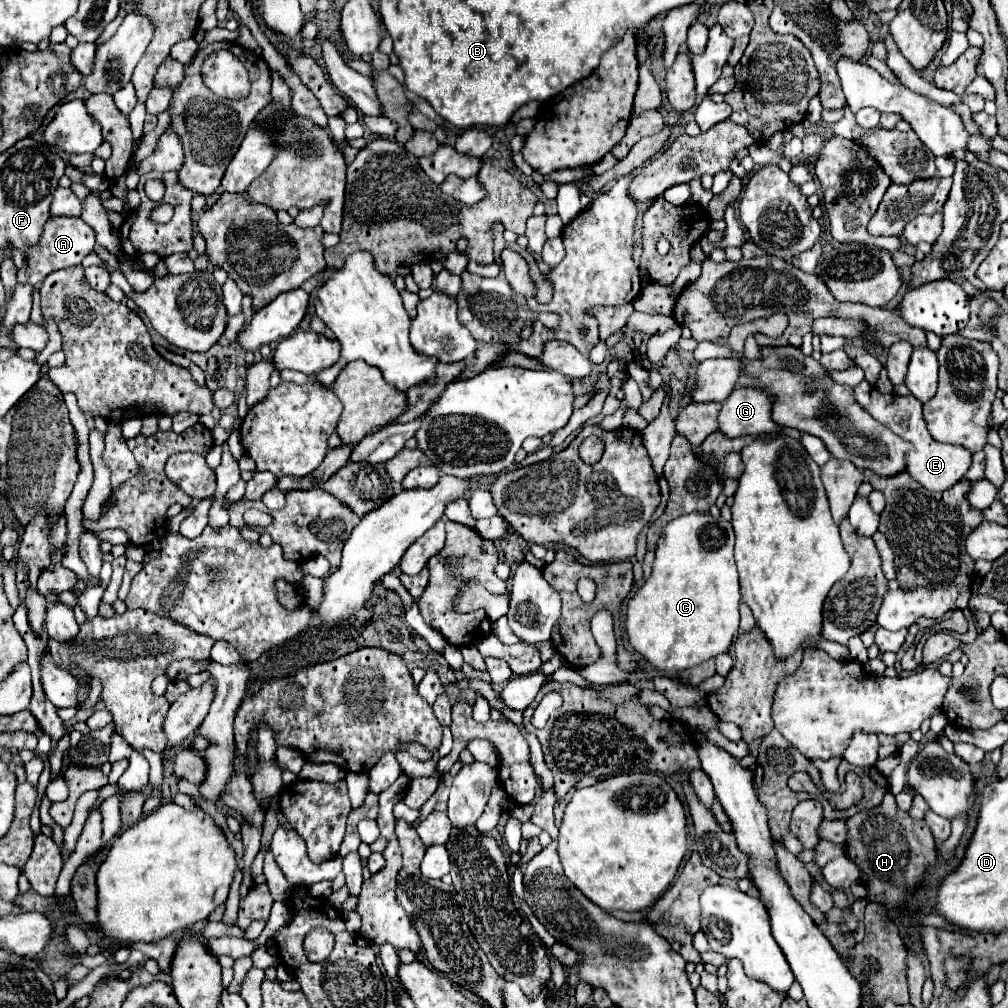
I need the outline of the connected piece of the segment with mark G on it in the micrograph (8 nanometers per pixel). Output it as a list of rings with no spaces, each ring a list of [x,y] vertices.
[[[754,388],[734,390],[718,414],[718,430],[724,436],[758,436],[778,432],[780,426],[770,418],[770,394]]]

